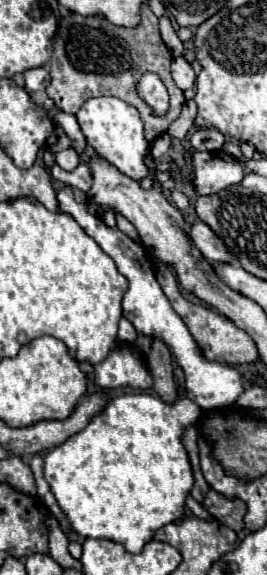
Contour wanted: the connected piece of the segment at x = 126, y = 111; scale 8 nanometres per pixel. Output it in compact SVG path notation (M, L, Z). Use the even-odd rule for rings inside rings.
M97 97L97 99L85 101L75 116L80 124L81 131L83 131L83 135L85 135L85 139L89 139L89 145L101 157L105 157L121 173L125 173L127 177L131 177L135 181L141 181L143 177L147 177L147 167L143 163L143 157L149 153L151 145L143 137L143 123L139 119L137 109L129 107L121 99Z

